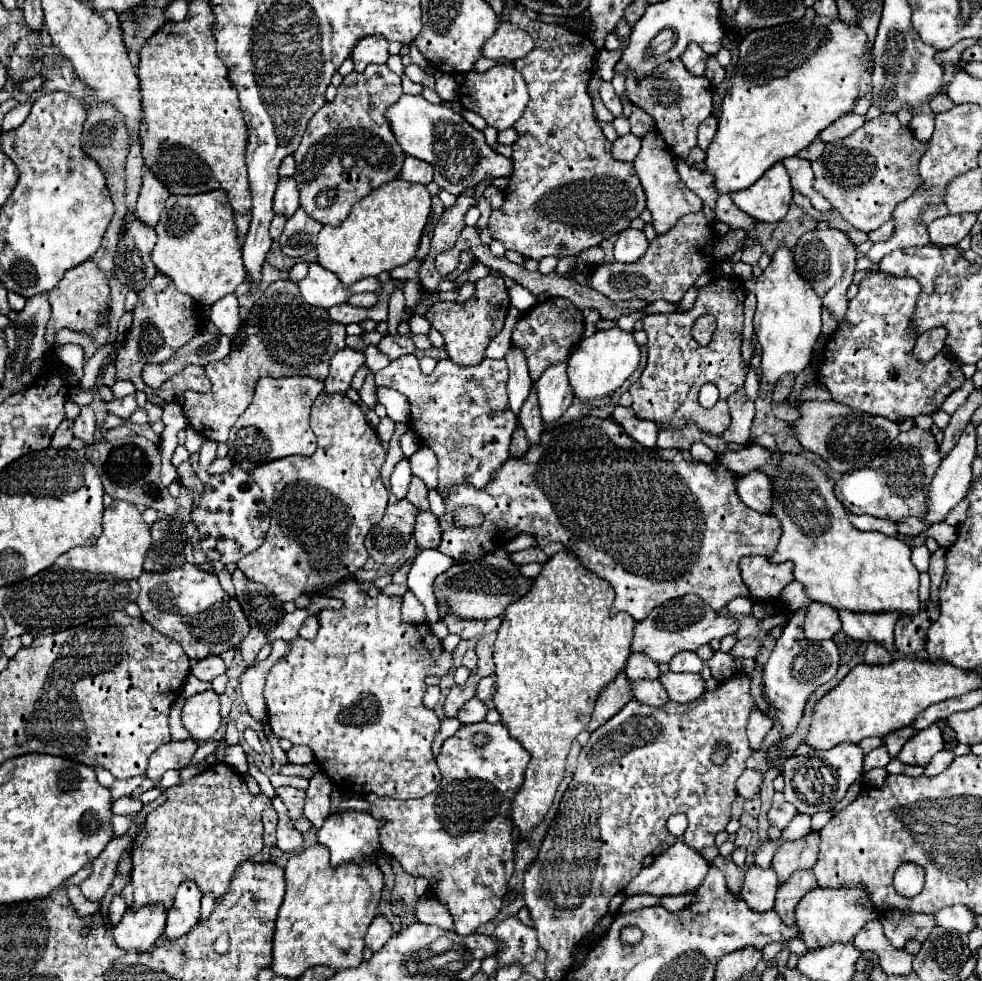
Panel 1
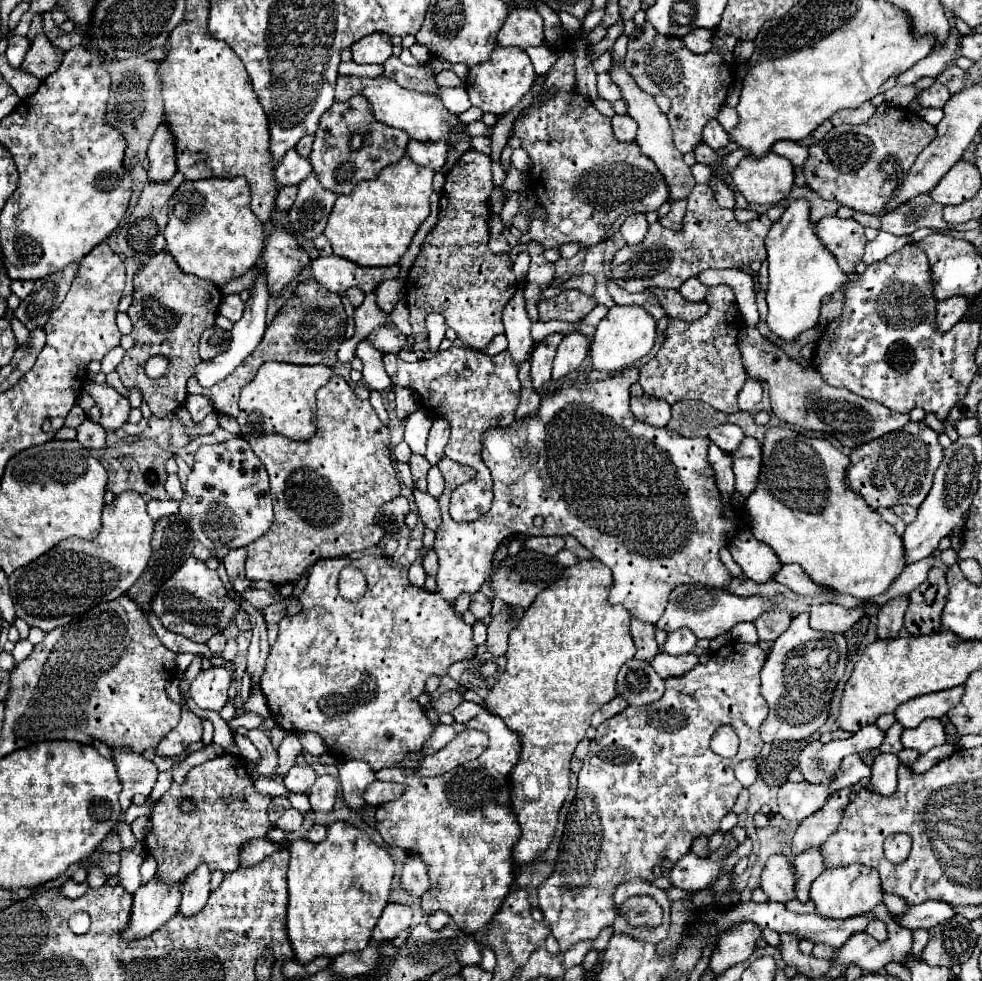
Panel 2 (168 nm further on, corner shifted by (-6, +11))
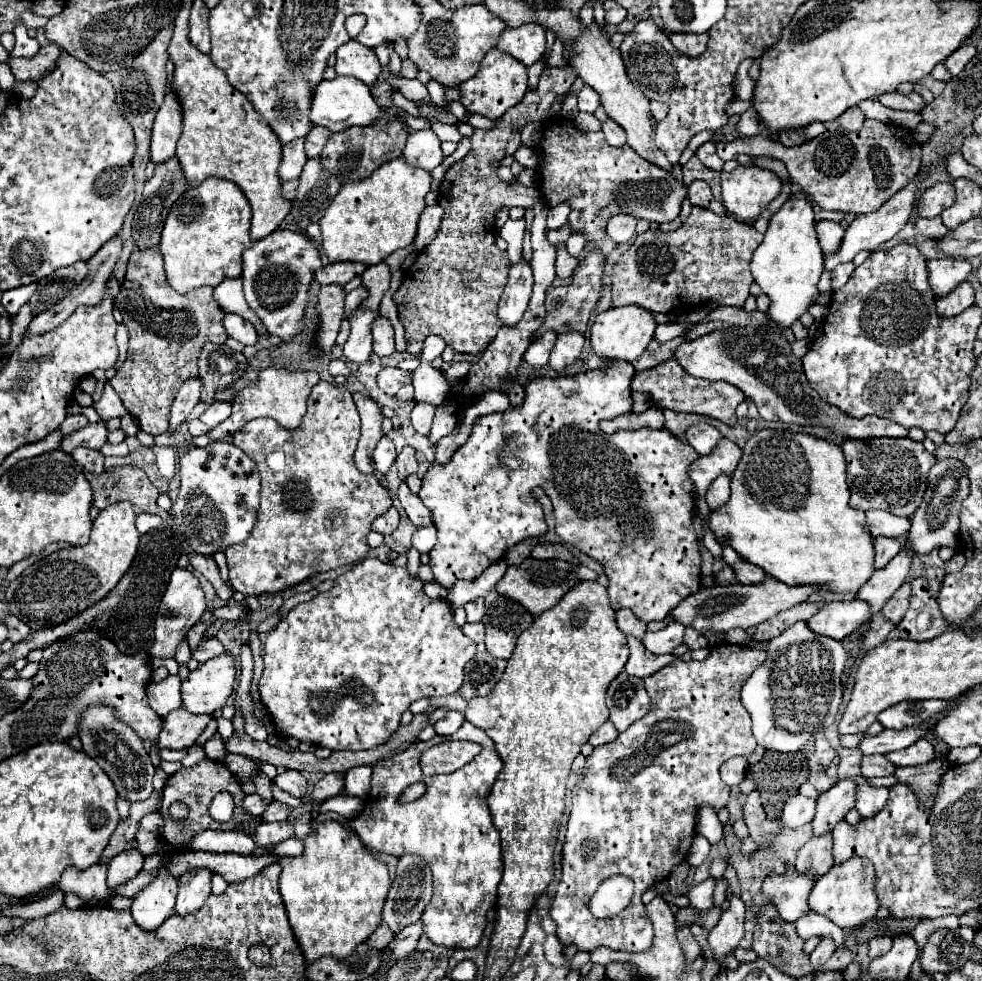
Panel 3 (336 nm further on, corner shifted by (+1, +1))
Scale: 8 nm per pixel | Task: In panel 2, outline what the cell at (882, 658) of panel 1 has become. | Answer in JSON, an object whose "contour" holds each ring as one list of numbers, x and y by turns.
{"contour":[[902,597,902,601,890,599,890,605,882,609,882,615,878,615,878,639,896,639,900,629,904,627,904,613,908,607,908,597]]}

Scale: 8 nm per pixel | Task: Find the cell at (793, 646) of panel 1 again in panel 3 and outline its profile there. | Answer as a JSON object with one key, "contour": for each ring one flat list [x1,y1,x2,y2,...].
{"contour":[[797,621,789,629,785,629,779,637,771,639,767,645,765,663,753,671,753,675,745,681,741,689,741,703,751,715,753,735,757,745,781,753,799,751,817,731,823,731,835,721,835,715,841,705,841,673,847,661,847,653,843,645,831,637,823,637,813,633,805,621]]}

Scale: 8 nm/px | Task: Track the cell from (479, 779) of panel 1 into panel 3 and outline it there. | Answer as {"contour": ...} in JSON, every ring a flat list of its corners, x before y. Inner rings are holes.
{"contour":[[465,721,451,737,435,735,429,741,411,743,401,753,381,759,373,765,371,793,365,799,361,815,349,819,349,827,361,841,379,853,401,857,405,853,423,855,433,871,433,897,423,911,423,931,435,945,475,947,487,925,487,911,497,903,497,885,503,873,499,831,493,827,487,795,503,763,493,741,483,729],[447,739,469,739,481,745,481,753,459,771,427,777,421,773,419,757,425,749],[423,781,427,791,413,803,399,803,399,795,413,783]]}

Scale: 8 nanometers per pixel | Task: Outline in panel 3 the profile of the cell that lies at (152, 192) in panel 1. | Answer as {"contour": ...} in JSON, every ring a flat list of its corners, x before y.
{"contour":[[173,89,167,91,161,109,157,111,153,135,151,135,151,161,163,163,171,155,175,155,175,147,183,129,183,113,177,93]]}

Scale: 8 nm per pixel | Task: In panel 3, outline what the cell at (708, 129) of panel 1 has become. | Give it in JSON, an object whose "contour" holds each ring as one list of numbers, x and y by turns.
{"contour":[[713,141,703,143,703,145,697,149,697,157,699,157,699,161,701,161,707,169,713,169,713,171,721,171,721,169,723,169,723,161,717,157,717,153,715,153,715,143,713,143]]}

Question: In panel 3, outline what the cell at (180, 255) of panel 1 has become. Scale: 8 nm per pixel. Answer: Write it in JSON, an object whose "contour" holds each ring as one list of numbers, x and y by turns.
{"contour":[[213,177,187,189,171,207,159,243,169,285,177,293,187,293,203,285,217,287,227,277,239,277,241,253,253,245,249,223,249,201,235,183]]}

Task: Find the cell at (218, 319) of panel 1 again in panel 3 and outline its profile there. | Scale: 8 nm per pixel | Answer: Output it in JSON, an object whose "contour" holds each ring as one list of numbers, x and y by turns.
{"contour":[[227,313,223,319,223,325,225,325,229,337,241,341,243,345,255,345,257,343,257,331,253,329,253,325,249,321,241,319,239,315]]}

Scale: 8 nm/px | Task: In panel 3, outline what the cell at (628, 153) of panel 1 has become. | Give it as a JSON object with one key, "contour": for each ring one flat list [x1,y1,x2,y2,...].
{"contour":[[607,119,607,121,603,123,603,133,605,133,605,139,607,139,609,145,615,145,615,147,625,145,625,131,623,131,615,121]]}

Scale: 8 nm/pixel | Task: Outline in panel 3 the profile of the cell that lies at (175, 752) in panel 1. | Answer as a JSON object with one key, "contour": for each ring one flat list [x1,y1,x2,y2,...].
{"contour":[[175,709,165,717,163,731,159,733,159,749,187,749,203,733,211,715,193,715,187,709]]}

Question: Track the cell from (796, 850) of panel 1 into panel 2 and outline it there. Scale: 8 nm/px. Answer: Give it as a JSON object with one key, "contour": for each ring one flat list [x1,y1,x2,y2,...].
{"contour":[[840,789,834,793,834,797,830,797,822,809,818,809,814,815,806,817,792,839,792,853,798,855,806,849,812,847,820,847,832,833,834,829,838,829,842,813,846,809,846,805,850,803,848,799,850,789]]}

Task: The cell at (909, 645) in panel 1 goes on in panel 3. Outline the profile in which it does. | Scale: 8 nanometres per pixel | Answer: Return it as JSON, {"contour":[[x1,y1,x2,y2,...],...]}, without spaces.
{"contour":[[919,577,911,581,911,605,903,617,903,621,897,625,903,639,913,641,929,641,943,631,949,629,949,623,939,611,937,599,933,597,927,579]]}

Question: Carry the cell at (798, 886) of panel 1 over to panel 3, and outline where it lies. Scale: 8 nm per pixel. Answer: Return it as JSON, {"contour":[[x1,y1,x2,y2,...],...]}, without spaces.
{"contour":[[821,835,813,837,803,845,803,849,797,855,797,871,815,871,817,875,825,875,835,863,833,863,833,835]]}

